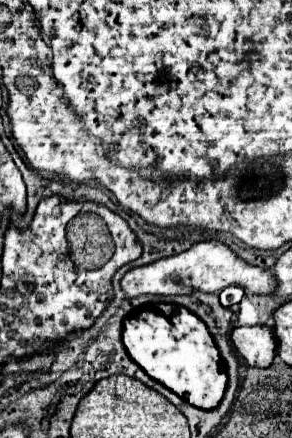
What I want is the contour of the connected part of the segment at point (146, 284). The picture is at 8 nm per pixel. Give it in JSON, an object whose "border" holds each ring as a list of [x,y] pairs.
{"border":[[[204,240],[176,256],[162,258],[158,262],[152,262],[152,264],[140,266],[140,268],[132,268],[120,280],[120,286],[126,294],[126,298],[134,298],[134,296],[142,296],[142,294],[162,294],[162,296],[192,294],[194,290],[220,292],[230,284],[238,284],[244,290],[256,292],[256,294],[270,294],[276,286],[274,276],[268,270],[256,268],[256,266],[240,260],[226,244],[222,244],[218,240]]]}

